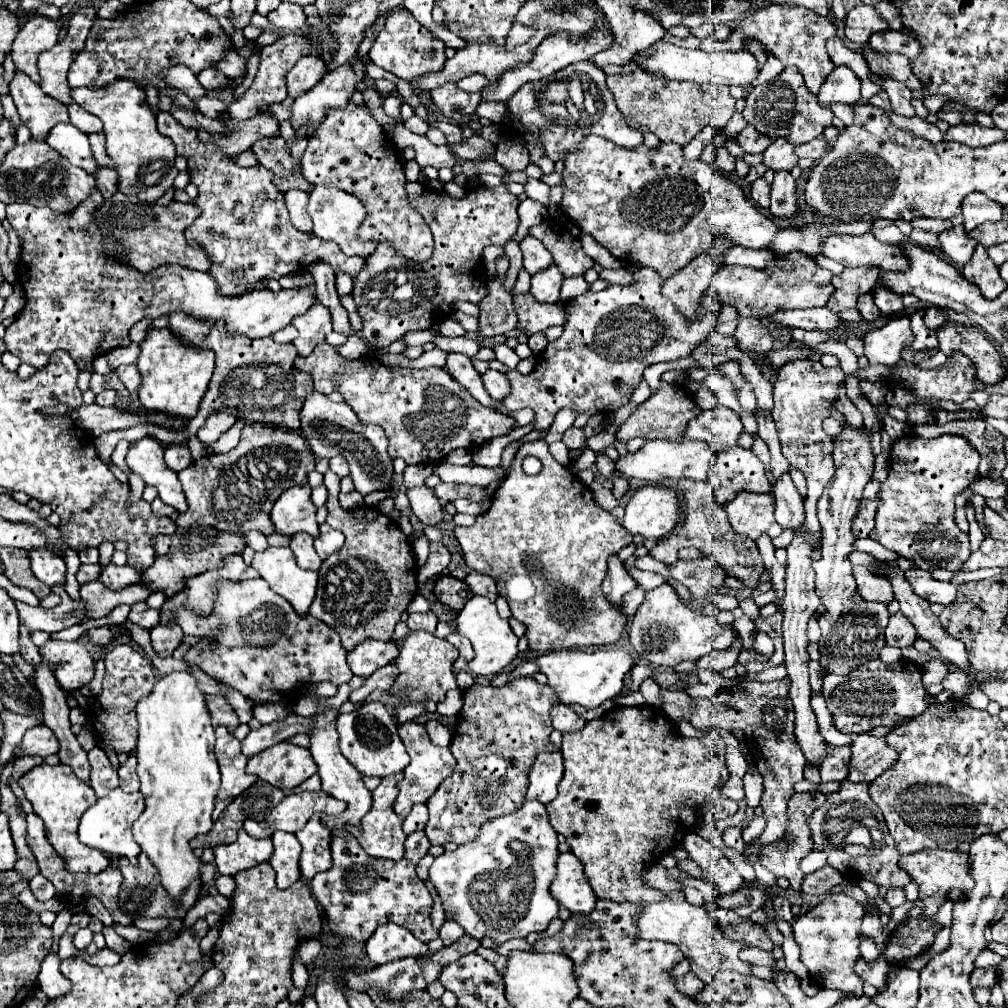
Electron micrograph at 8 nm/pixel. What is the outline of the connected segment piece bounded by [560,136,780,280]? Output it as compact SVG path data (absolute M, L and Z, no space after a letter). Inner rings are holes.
M586 136L576 150L566 152L564 158L564 198L560 208L580 226L584 234L594 236L614 258L624 264L642 264L656 270L664 280L690 264L700 252L704 252L716 236L726 236L734 244L746 248L768 248L780 228L764 216L752 202L748 202L744 190L728 180L722 172L710 168L704 160L684 160L678 144L660 142L656 148L640 144L634 150L614 146L600 136Z

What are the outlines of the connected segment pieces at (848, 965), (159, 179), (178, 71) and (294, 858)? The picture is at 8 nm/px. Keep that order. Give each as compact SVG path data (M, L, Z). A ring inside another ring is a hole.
M830 894L822 904L800 916L791 925L794 940L800 946L800 960L808 968L816 984L844 992L844 1000L862 994L862 980L856 976L854 966L860 960L860 922L866 910L846 894Z
M118 80L100 90L76 88L72 90L72 100L102 120L106 154L116 164L118 172L118 192L138 196L142 202L156 202L164 190L172 186L178 170L174 170L174 144L158 132L144 90L132 84L132 80Z
M172 66L172 68L168 68L168 72L162 72L162 76L164 76L164 80L168 80L168 84L182 90L192 100L206 96L206 90L198 82L196 74L192 70L188 70L186 66Z
M276 830L272 834L274 840L274 852L270 856L270 866L276 872L276 884L284 890L292 886L296 880L300 880L300 868L298 868L298 858L300 858L300 842L296 840L294 834L280 832Z

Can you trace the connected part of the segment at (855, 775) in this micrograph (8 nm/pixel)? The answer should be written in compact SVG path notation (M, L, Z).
M868 734L852 736L850 774L852 782L868 782L878 778L894 762L896 752L884 742L884 738L870 738Z

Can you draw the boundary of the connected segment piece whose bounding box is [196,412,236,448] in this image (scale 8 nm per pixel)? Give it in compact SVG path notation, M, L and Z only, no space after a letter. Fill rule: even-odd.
M214 412L214 414L208 416L204 428L200 428L200 432L196 436L208 448L208 446L212 446L220 438L220 434L224 434L226 430L230 430L234 426L234 422L236 422L236 416L234 414Z

